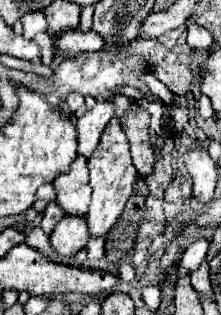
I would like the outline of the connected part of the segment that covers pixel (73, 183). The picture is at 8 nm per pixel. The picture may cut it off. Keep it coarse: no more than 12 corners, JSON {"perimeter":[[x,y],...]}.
{"perimeter":[[86,158],[56,182],[56,204],[84,216],[90,202]]}

